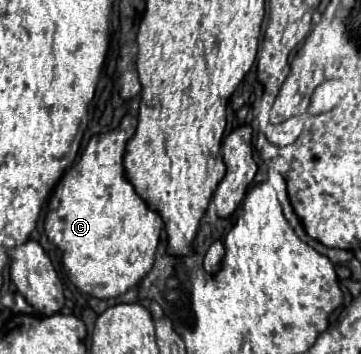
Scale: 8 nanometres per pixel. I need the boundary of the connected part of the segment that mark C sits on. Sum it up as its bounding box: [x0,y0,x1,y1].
[43,128,163,298]

